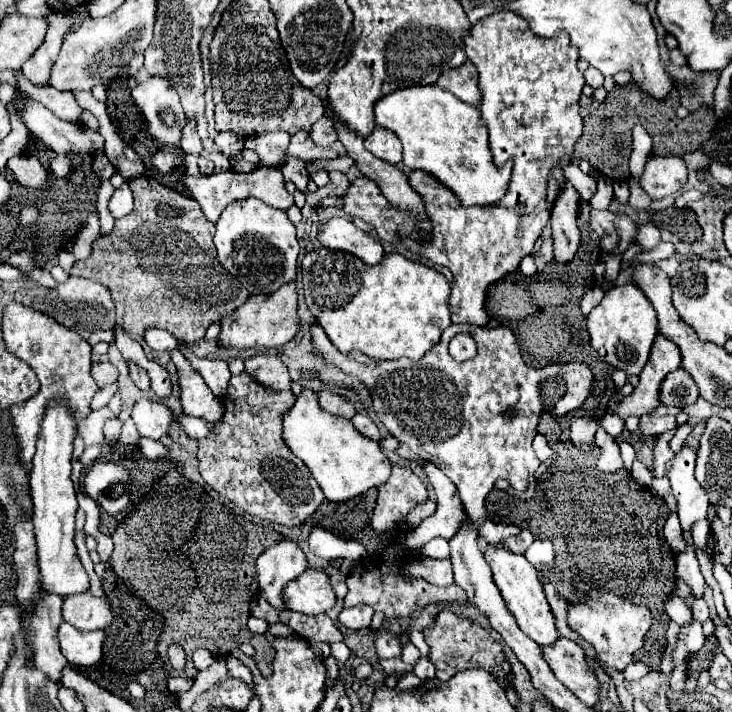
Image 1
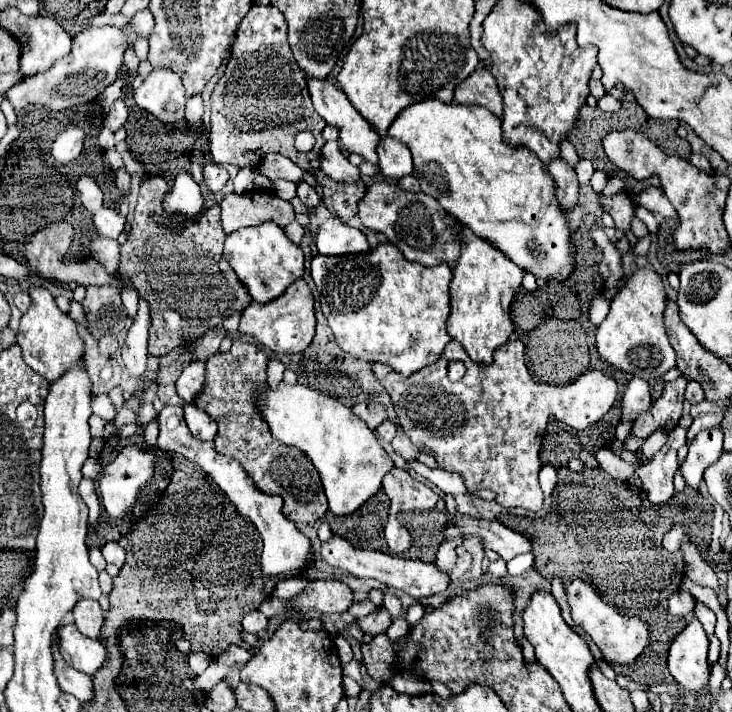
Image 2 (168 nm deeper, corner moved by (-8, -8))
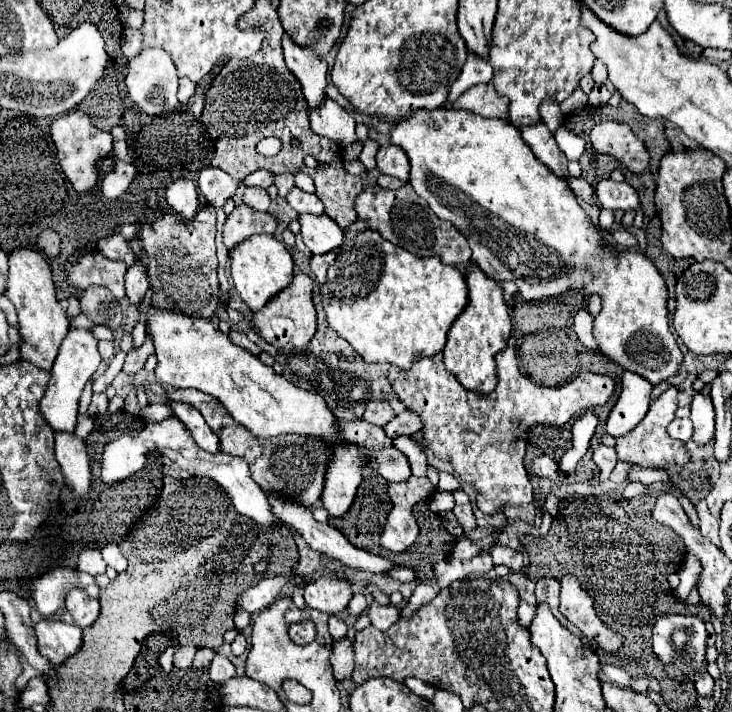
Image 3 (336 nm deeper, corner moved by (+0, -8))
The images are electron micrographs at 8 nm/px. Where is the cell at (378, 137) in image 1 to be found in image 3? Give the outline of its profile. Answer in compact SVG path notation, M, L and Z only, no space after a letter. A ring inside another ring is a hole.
M388 145L388 147L380 147L378 155L376 155L376 161L378 161L378 169L380 173L386 173L386 175L392 175L400 181L408 181L408 173L410 173L410 159L408 155L404 153L404 149L400 149L398 145Z

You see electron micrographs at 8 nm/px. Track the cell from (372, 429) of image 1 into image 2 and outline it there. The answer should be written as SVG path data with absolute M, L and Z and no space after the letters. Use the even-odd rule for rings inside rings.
M384 421L382 425L378 425L376 427L376 437L380 439L380 441L386 441L386 443L390 443L392 441L392 437L396 435L396 425L392 423L392 421Z

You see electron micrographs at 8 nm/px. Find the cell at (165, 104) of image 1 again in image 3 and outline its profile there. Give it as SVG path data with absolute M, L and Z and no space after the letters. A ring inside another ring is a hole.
M146 47L136 57L126 61L126 89L130 99L144 111L144 113L168 113L178 105L176 91L178 91L178 77L176 67L170 55L160 47Z

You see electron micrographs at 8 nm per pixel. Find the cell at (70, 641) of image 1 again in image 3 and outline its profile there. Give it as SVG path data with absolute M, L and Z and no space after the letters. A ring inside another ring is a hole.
M40 619L34 625L38 637L38 651L56 667L62 665L82 645L82 629L64 621Z

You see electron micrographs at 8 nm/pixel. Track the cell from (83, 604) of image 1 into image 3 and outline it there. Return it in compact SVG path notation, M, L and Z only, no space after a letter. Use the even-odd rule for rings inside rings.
M72 589L66 595L66 609L70 611L70 615L74 617L78 627L88 627L98 619L100 613L100 603L98 599L88 597L82 589Z

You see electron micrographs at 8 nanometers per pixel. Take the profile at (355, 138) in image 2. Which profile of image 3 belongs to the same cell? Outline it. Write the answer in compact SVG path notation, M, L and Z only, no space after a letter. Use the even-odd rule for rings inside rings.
M286 33L282 37L284 61L286 67L302 83L302 93L308 101L308 107L318 107L324 101L328 85L328 65L324 57L318 57L312 49L296 45Z

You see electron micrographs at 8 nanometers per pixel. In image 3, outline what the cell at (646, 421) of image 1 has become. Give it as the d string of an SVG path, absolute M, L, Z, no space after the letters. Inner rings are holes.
M618 461L618 465L614 467L614 471L610 473L610 479L616 483L616 485L624 485L626 483L626 471L630 469L630 463L624 463L624 461Z

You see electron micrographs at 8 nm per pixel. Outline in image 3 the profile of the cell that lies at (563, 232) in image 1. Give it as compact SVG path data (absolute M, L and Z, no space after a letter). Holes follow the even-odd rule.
M536 123L536 125L526 125L520 127L520 135L522 139L528 143L528 147L532 149L532 153L550 169L554 171L558 177L564 177L568 173L566 169L566 155L558 149L554 135L548 131L548 127L544 123Z

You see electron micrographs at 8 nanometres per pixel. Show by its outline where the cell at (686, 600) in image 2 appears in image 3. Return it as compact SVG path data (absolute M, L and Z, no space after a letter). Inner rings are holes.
M686 555L684 563L682 563L680 571L678 571L678 575L680 575L680 579L682 579L682 581L680 581L680 587L676 589L678 599L682 599L682 601L688 599L688 593L690 593L690 589L696 585L700 573L702 573L702 563L700 563L700 559L696 559L694 555Z

